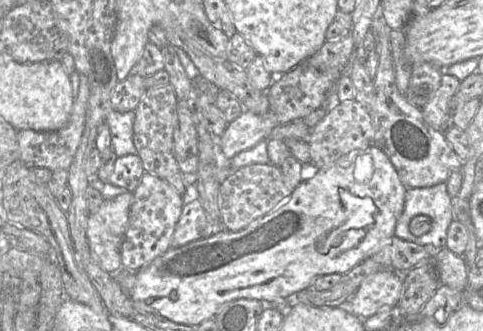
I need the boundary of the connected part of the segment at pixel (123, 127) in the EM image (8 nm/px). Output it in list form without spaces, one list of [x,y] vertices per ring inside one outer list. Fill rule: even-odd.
[[[135,110],[124,113],[111,111],[106,117],[112,149],[117,158],[136,153],[133,143],[134,120]]]

